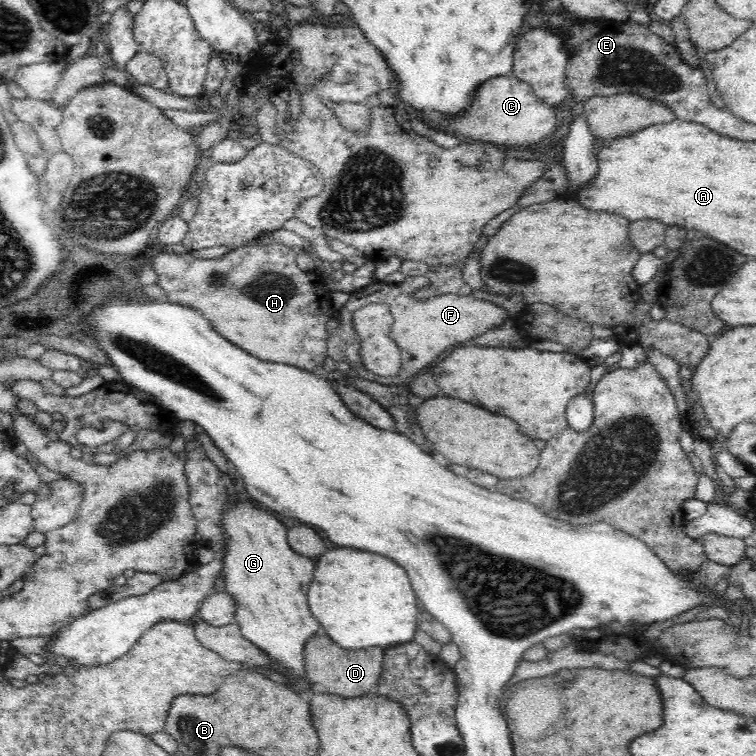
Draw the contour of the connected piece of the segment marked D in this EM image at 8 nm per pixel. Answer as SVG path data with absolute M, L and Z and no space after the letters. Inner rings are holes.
M327 634L308 639L304 648L305 680L325 693L345 698L362 697L377 687L382 672L385 649L380 647L347 650L334 643Z

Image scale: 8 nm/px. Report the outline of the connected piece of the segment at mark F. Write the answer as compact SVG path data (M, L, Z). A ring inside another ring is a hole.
M408 276L400 284L386 283L376 280L368 287L358 292L351 293L348 302L338 311L341 318L338 328L329 334L327 344L327 356L333 358L337 363L349 362L360 366L358 372L360 377L383 384L384 386L406 385L411 379L422 372L428 364L432 364L440 352L444 352L450 346L466 345L474 337L484 334L488 328L502 324L508 318L507 311L490 301L473 298L471 295L457 295L454 293L439 294L427 299L416 299L414 292L431 284L427 276ZM370 303L384 303L389 306L393 316L390 336L397 342L402 355L402 364L398 376L378 376L368 372L359 354L360 337L353 327L353 314L364 305Z

